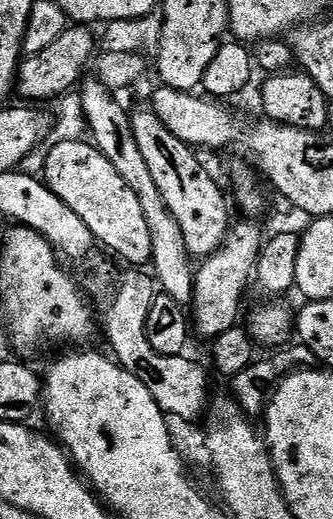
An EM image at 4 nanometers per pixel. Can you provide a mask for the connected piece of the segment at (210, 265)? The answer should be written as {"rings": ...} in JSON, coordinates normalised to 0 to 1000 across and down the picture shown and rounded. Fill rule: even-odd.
{"rings":[[[736,428],[748,432],[703,430],[688,441],[685,453],[676,455],[673,468],[634,493],[613,495],[601,503],[580,534],[580,584],[574,588],[574,617],[586,626],[586,640],[619,651],[637,651],[670,644],[670,636],[694,636],[715,630],[718,617],[712,607],[724,601],[724,584],[736,578],[736,553],[745,551],[748,539],[763,538],[772,520],[772,501],[784,493],[790,476],[790,453],[772,428]]]}

